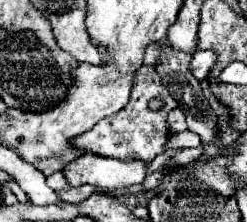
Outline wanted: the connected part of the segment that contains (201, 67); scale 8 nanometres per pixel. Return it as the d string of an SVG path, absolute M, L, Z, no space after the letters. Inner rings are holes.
M203 50L203 52L195 52L193 54L193 60L191 60L191 74L199 80L207 78L207 74L211 72L215 64L215 52L213 50Z

